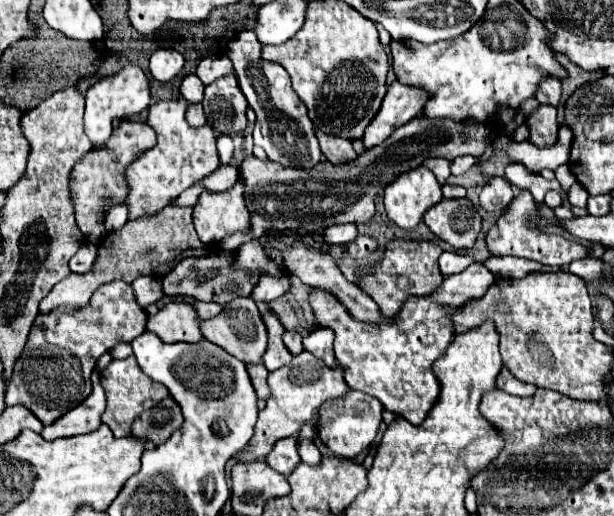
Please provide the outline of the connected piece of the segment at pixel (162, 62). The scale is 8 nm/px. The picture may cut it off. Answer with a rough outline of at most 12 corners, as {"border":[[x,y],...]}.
{"border":[[155,51],[149,71],[171,81],[183,69],[179,51]]}

